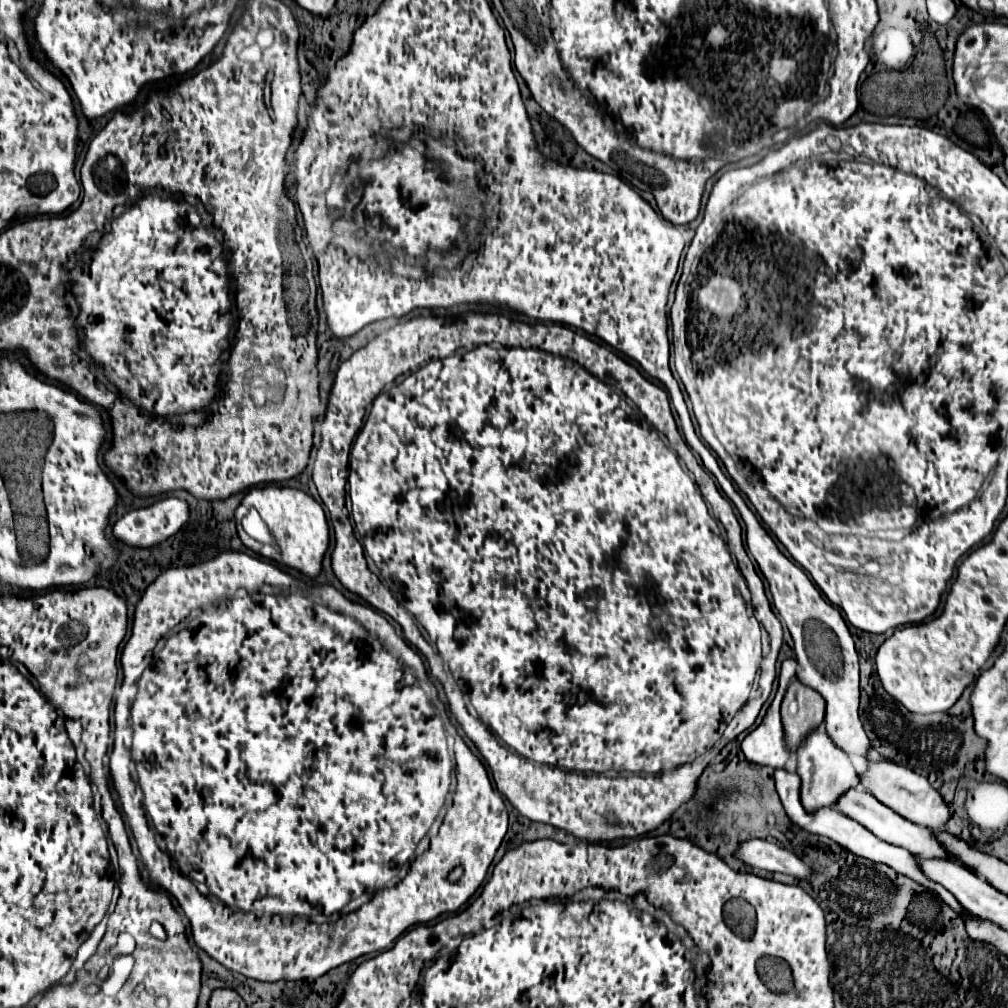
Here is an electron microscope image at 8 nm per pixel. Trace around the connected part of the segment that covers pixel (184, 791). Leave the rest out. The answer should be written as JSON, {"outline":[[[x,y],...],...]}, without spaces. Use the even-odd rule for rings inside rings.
{"outline":[[[226,550],[226,552],[220,552],[220,554],[218,554],[218,556],[214,556],[214,558],[212,558],[212,560],[202,560],[202,562],[196,562],[196,564],[192,564],[192,566],[170,566],[170,568],[166,568],[166,570],[164,570],[164,572],[162,572],[162,576],[158,576],[158,580],[154,580],[154,582],[152,582],[152,584],[150,584],[150,588],[146,588],[146,592],[144,592],[144,594],[142,594],[142,598],[140,598],[140,602],[138,602],[138,604],[136,604],[136,616],[134,616],[134,628],[132,628],[132,638],[130,638],[130,640],[128,640],[128,642],[126,642],[126,646],[124,646],[124,650],[122,650],[122,658],[120,658],[120,664],[122,664],[122,670],[124,670],[124,684],[122,684],[122,690],[120,690],[120,692],[118,692],[118,696],[116,696],[116,710],[114,710],[114,716],[116,716],[116,717],[115,717],[115,740],[114,740],[114,745],[113,745],[113,746],[114,746],[114,747],[113,747],[113,748],[112,748],[112,751],[111,751],[111,753],[110,753],[110,755],[109,755],[109,768],[110,768],[110,776],[111,776],[111,778],[112,778],[112,782],[113,782],[113,786],[114,786],[114,790],[116,790],[116,792],[117,792],[117,793],[118,793],[118,795],[119,795],[119,799],[120,799],[120,804],[122,804],[122,812],[123,812],[123,813],[124,813],[124,814],[126,814],[126,818],[128,818],[128,824],[130,824],[130,830],[132,830],[132,834],[134,834],[134,838],[136,838],[136,844],[138,844],[138,850],[140,850],[140,856],[142,856],[142,862],[144,862],[144,866],[146,866],[146,870],[148,870],[148,876],[150,876],[150,880],[152,880],[152,882],[154,882],[154,884],[156,884],[156,886],[160,886],[160,888],[162,888],[162,890],[166,890],[166,892],[168,892],[168,894],[172,894],[172,896],[174,896],[174,898],[176,898],[176,900],[178,900],[178,904],[180,904],[180,908],[182,908],[182,910],[184,910],[184,914],[186,914],[186,918],[188,918],[188,920],[190,920],[190,926],[192,926],[192,938],[194,938],[194,942],[196,942],[196,946],[198,946],[198,948],[202,948],[202,950],[204,950],[204,952],[206,952],[206,954],[208,954],[208,956],[210,956],[210,958],[214,958],[214,960],[218,960],[218,962],[220,962],[220,964],[222,964],[222,966],[224,966],[224,968],[228,968],[228,970],[230,970],[230,972],[238,972],[238,974],[242,974],[242,976],[246,976],[246,978],[252,978],[252,980],[264,980],[264,982],[276,982],[276,980],[306,980],[306,978],[320,978],[320,976],[324,976],[324,974],[326,974],[326,972],[328,972],[328,970],[332,970],[332,968],[336,968],[336,966],[340,966],[340,964],[346,964],[346,962],[350,962],[350,960],[354,960],[354,958],[358,958],[358,956],[364,956],[364,954],[370,954],[370,952],[380,952],[380,950],[386,950],[386,948],[388,948],[388,946],[390,946],[390,944],[394,944],[394,940],[398,940],[398,938],[400,938],[400,936],[402,936],[402,934],[404,934],[404,932],[406,932],[406,930],[408,930],[408,928],[412,928],[412,926],[416,926],[416,924],[426,924],[426,922],[430,922],[430,920],[434,920],[434,918],[438,918],[438,916],[440,916],[440,914],[446,914],[446,912],[456,912],[456,910],[458,910],[458,908],[460,908],[460,906],[464,906],[464,904],[466,904],[466,902],[468,902],[468,900],[470,900],[470,896],[472,896],[472,894],[474,894],[474,892],[476,892],[476,890],[478,890],[478,886],[480,886],[480,884],[482,884],[482,882],[484,882],[484,878],[486,878],[486,872],[488,872],[488,868],[490,868],[490,864],[492,864],[492,860],[494,860],[494,854],[496,854],[496,850],[498,850],[498,846],[500,846],[500,842],[502,842],[502,838],[504,838],[504,834],[506,834],[506,830],[508,830],[508,812],[506,812],[506,804],[504,804],[504,800],[502,800],[502,796],[500,796],[500,792],[492,792],[492,784],[490,784],[490,778],[488,778],[488,772],[486,772],[486,768],[484,768],[484,764],[482,764],[482,762],[480,762],[480,760],[478,760],[478,758],[476,758],[476,756],[474,756],[474,754],[472,754],[472,750],[470,750],[470,748],[468,748],[468,746],[466,746],[466,744],[464,744],[464,740],[462,740],[462,738],[460,738],[460,736],[458,736],[458,732],[457,732],[457,730],[456,730],[456,728],[455,728],[455,726],[453,726],[453,724],[452,724],[452,723],[451,723],[451,721],[450,721],[450,718],[449,718],[449,716],[448,716],[448,713],[447,713],[447,708],[446,708],[446,706],[445,706],[445,704],[444,704],[444,703],[443,703],[443,702],[442,702],[442,701],[441,701],[441,700],[440,700],[440,699],[439,699],[439,697],[438,697],[438,691],[437,691],[437,689],[436,689],[436,687],[435,687],[435,685],[434,685],[434,683],[433,683],[433,682],[432,682],[432,681],[431,681],[431,680],[430,680],[430,678],[429,678],[429,676],[428,676],[428,674],[427,674],[427,671],[426,671],[426,668],[425,668],[425,665],[424,665],[424,661],[423,661],[423,659],[422,659],[422,657],[421,657],[421,655],[420,655],[420,654],[419,654],[419,653],[418,653],[418,652],[417,652],[417,651],[416,651],[416,650],[415,650],[415,649],[413,649],[413,648],[412,648],[412,647],[410,647],[410,645],[409,645],[409,644],[406,644],[406,643],[407,643],[407,642],[406,642],[406,641],[405,641],[405,640],[404,640],[404,638],[403,638],[403,637],[402,637],[402,636],[401,636],[401,634],[400,634],[400,633],[399,633],[399,632],[398,632],[398,631],[397,631],[397,630],[396,630],[396,629],[395,629],[395,627],[394,627],[394,626],[393,626],[393,625],[392,625],[392,624],[390,624],[390,622],[388,622],[388,620],[386,620],[386,619],[385,619],[385,618],[384,618],[384,617],[383,617],[383,616],[382,616],[382,615],[380,615],[380,614],[379,614],[379,613],[378,613],[378,612],[377,612],[377,611],[376,611],[376,610],[375,610],[375,609],[373,609],[373,608],[370,608],[370,606],[367,606],[367,605],[366,605],[366,606],[364,606],[364,605],[365,605],[365,604],[360,604],[360,603],[358,603],[358,602],[354,602],[354,600],[348,600],[348,598],[346,598],[346,596],[344,596],[344,594],[342,594],[342,592],[338,592],[338,590],[336,590],[336,588],[334,588],[334,586],[330,586],[330,584],[317,584],[317,585],[310,585],[310,584],[303,584],[303,583],[301,583],[301,582],[300,582],[300,581],[299,581],[299,583],[298,583],[298,582],[297,582],[297,586],[296,586],[296,588],[294,588],[294,576],[290,576],[290,574],[288,574],[288,572],[284,572],[284,570],[280,570],[280,568],[278,568],[278,566],[274,566],[274,564],[270,564],[270,562],[266,562],[266,560],[260,560],[260,558],[256,558],[256,556],[250,556],[250,554],[244,554],[244,552],[234,552],[234,550]],[[262,584],[270,584],[270,586],[274,586],[274,588],[278,588],[278,590],[276,590],[276,592],[272,592],[272,594],[262,594],[262,592],[258,592],[258,590],[260,590],[260,586],[262,586]],[[240,586],[242,586],[242,588],[246,588],[246,590],[248,590],[248,594],[246,594],[246,596],[244,596],[244,598],[232,598],[232,596],[234,596],[234,592],[236,592],[236,590],[238,590],[238,588],[240,588]],[[194,608],[200,608],[200,610],[202,610],[202,608],[208,608],[208,610],[202,610],[202,612],[200,612],[200,616],[198,616],[198,618],[196,618],[196,620],[192,620],[192,626],[190,626],[190,628],[188,628],[188,630],[182,630],[182,632],[178,632],[178,634],[172,634],[172,636],[170,636],[170,638],[168,638],[168,640],[166,640],[166,644],[164,644],[164,648],[162,648],[162,650],[160,650],[160,652],[158,652],[158,654],[152,654],[152,650],[154,650],[154,646],[156,646],[156,642],[158,642],[158,640],[160,640],[160,638],[162,638],[162,636],[164,636],[164,634],[166,634],[166,632],[168,632],[168,630],[170,630],[170,628],[174,628],[174,626],[176,626],[176,624],[178,624],[178,622],[182,622],[182,620],[184,620],[184,618],[186,618],[186,616],[188,616],[188,614],[190,614],[190,610],[194,610]],[[150,654],[152,654],[152,664],[150,664],[150,666],[148,666],[148,668],[146,668],[146,664],[144,664],[144,658],[146,658],[146,656],[150,656]],[[418,675],[425,675],[425,678],[424,678],[424,680],[422,680],[422,681],[420,681],[420,680],[419,680],[419,679],[418,679]],[[130,704],[132,704],[132,730],[134,730],[134,734],[132,734],[132,730],[130,730],[130,724],[128,724],[128,722],[130,722]],[[455,769],[456,769],[456,780],[458,780],[458,784],[456,784],[456,792],[454,792],[454,796],[452,796],[452,806],[450,806],[450,810],[448,810],[448,812],[446,812],[446,816],[444,816],[444,820],[442,820],[442,826],[440,826],[440,830],[438,830],[438,834],[436,834],[436,836],[434,836],[434,838],[432,838],[432,840],[430,840],[430,850],[426,850],[426,852],[424,852],[424,854],[422,854],[422,856],[416,856],[416,858],[414,858],[414,854],[416,854],[416,846],[418,846],[418,842],[420,842],[420,840],[422,840],[422,838],[424,838],[424,836],[426,836],[426,834],[428,834],[428,830],[430,830],[430,828],[432,828],[432,824],[434,824],[434,820],[436,820],[436,818],[438,818],[438,814],[440,814],[440,810],[442,810],[442,806],[444,806],[444,800],[446,800],[446,794],[448,794],[448,792],[450,792],[450,785],[451,785],[451,781],[452,781],[452,777],[453,777],[453,775],[454,775],[454,774],[455,774]],[[154,832],[156,832],[156,834],[160,834],[160,838],[162,838],[162,840],[164,840],[164,850],[162,850],[162,848],[160,848],[160,846],[158,846],[158,844],[156,844],[156,838],[154,838]],[[404,864],[406,864],[406,866],[408,866],[408,864],[410,864],[410,870],[408,870],[408,876],[406,876],[406,878],[404,878],[404,880],[400,880],[400,882],[398,882],[398,884],[396,884],[396,886],[392,886],[392,884],[394,884],[394,880],[396,880],[396,878],[398,878],[398,876],[400,876],[400,868],[402,868],[402,866],[404,866]],[[194,882],[198,882],[198,884],[204,884],[204,886],[206,886],[206,888],[208,888],[208,896],[204,896],[204,894],[200,894],[200,890],[198,890],[198,888],[196,888],[196,884],[194,884]],[[362,894],[372,894],[372,898],[370,898],[370,900],[368,900],[368,902],[366,902],[366,904],[362,904],[362,906],[360,906],[360,908],[358,908],[358,910],[354,910],[354,912],[350,912],[350,914],[344,914],[344,916],[342,916],[342,918],[340,918],[340,920],[336,920],[336,922],[334,922],[334,924],[318,924],[318,922],[310,922],[310,920],[308,920],[308,918],[310,918],[310,916],[320,916],[320,914],[322,914],[322,916],[326,916],[326,918],[330,918],[330,916],[332,916],[332,914],[340,914],[340,912],[342,912],[342,908],[344,908],[344,906],[346,906],[346,904],[348,904],[348,902],[350,902],[350,900],[354,900],[354,898],[360,898],[360,896],[362,896]]]}

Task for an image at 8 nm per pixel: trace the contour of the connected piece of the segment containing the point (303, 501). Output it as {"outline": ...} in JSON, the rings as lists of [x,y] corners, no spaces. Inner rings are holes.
{"outline":[[[264,486],[264,488],[252,488],[240,502],[240,506],[234,512],[236,516],[236,524],[238,524],[238,536],[244,542],[246,548],[254,550],[261,558],[280,562],[286,566],[292,566],[308,576],[318,576],[320,568],[322,568],[322,556],[330,544],[330,532],[328,532],[328,522],[324,516],[322,506],[304,490],[296,490],[296,488],[280,488],[280,486]],[[254,506],[260,516],[266,520],[268,528],[274,532],[280,550],[276,552],[274,546],[250,540],[248,534],[242,530],[240,520],[246,516],[248,508]]]}

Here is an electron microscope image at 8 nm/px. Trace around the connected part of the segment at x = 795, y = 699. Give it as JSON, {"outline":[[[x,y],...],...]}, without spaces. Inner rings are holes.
{"outline":[[[798,678],[790,682],[782,700],[782,724],[792,752],[796,752],[798,744],[810,730],[822,724],[824,710],[826,702],[818,692],[814,692],[814,688],[802,684]]]}

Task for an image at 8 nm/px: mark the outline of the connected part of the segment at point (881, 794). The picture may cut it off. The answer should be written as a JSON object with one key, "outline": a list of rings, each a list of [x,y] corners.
{"outline":[[[878,760],[878,762],[868,762],[866,770],[860,772],[860,784],[882,804],[886,804],[888,808],[892,808],[894,812],[898,812],[902,818],[926,826],[926,828],[938,828],[940,824],[944,824],[950,818],[948,806],[942,800],[942,796],[938,794],[938,790],[932,788],[932,784],[928,782],[926,776],[890,762],[890,760]]]}

